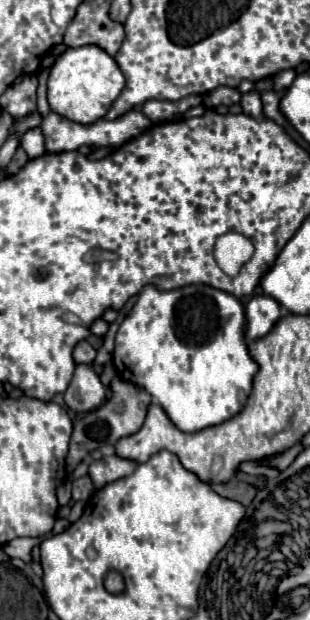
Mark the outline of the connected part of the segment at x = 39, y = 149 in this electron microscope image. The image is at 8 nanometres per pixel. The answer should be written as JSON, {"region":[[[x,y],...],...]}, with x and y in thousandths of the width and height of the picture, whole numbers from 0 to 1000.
{"region":[[[103,205],[71,221],[71,240],[90,247],[97,256],[129,253],[145,247],[142,219],[129,205]]]}

